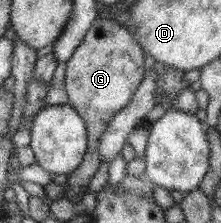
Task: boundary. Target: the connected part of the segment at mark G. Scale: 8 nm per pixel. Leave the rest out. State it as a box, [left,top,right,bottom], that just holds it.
[65,17,146,203]

